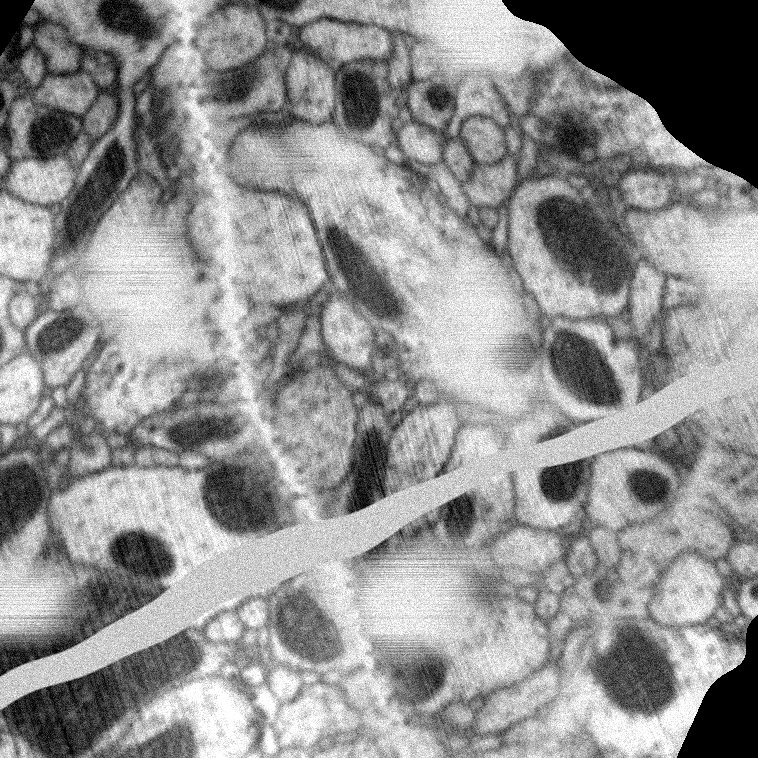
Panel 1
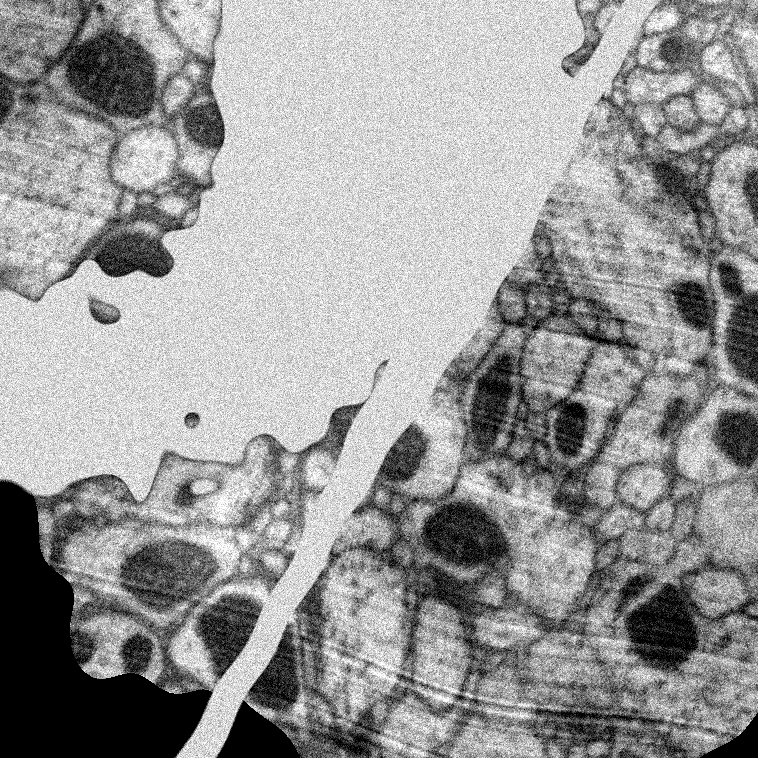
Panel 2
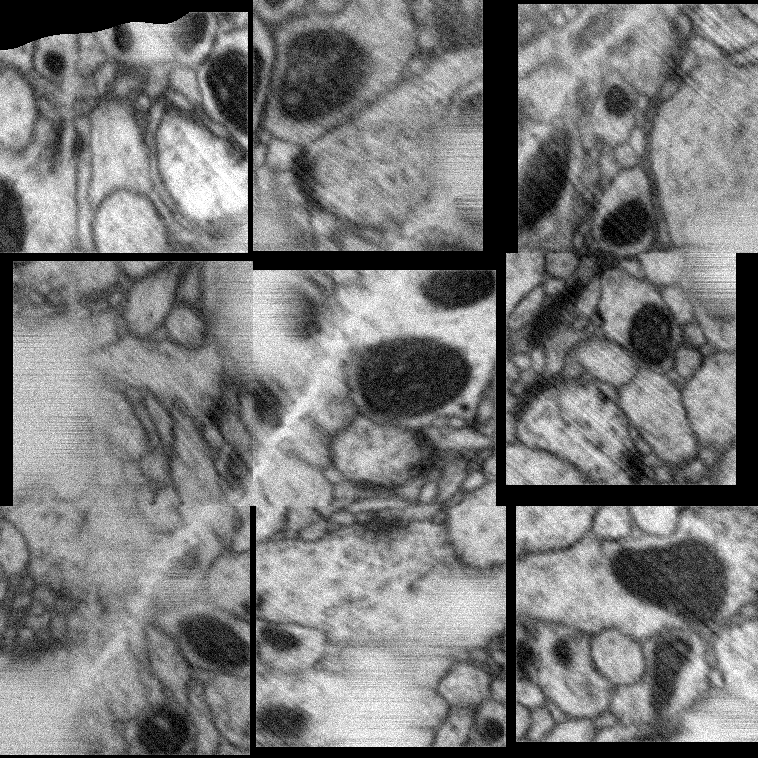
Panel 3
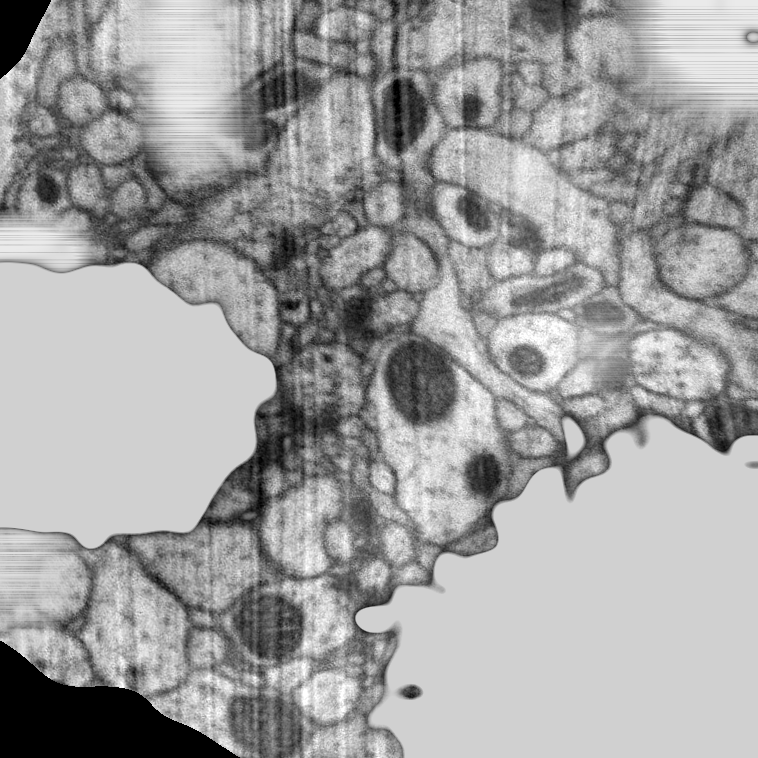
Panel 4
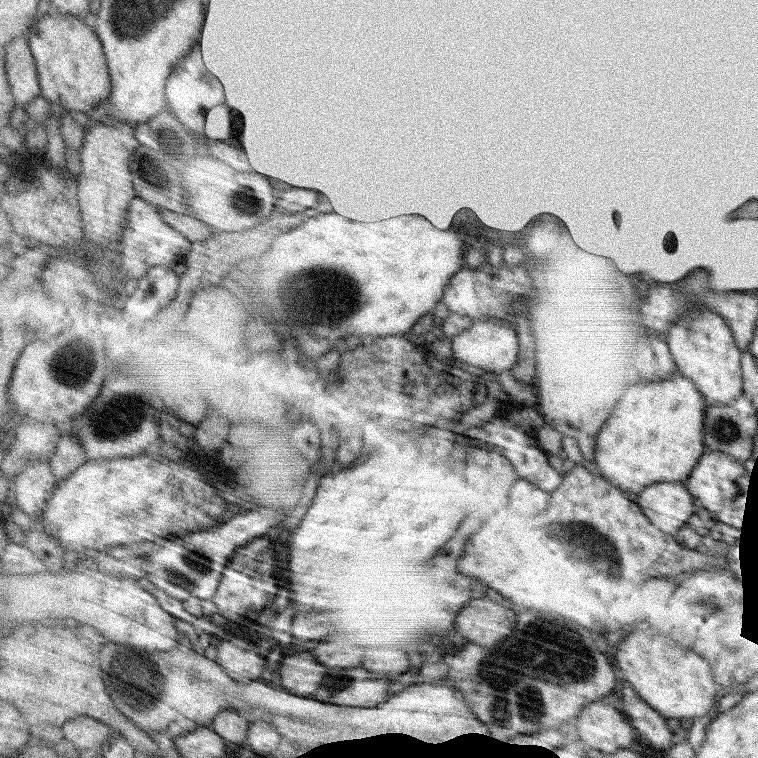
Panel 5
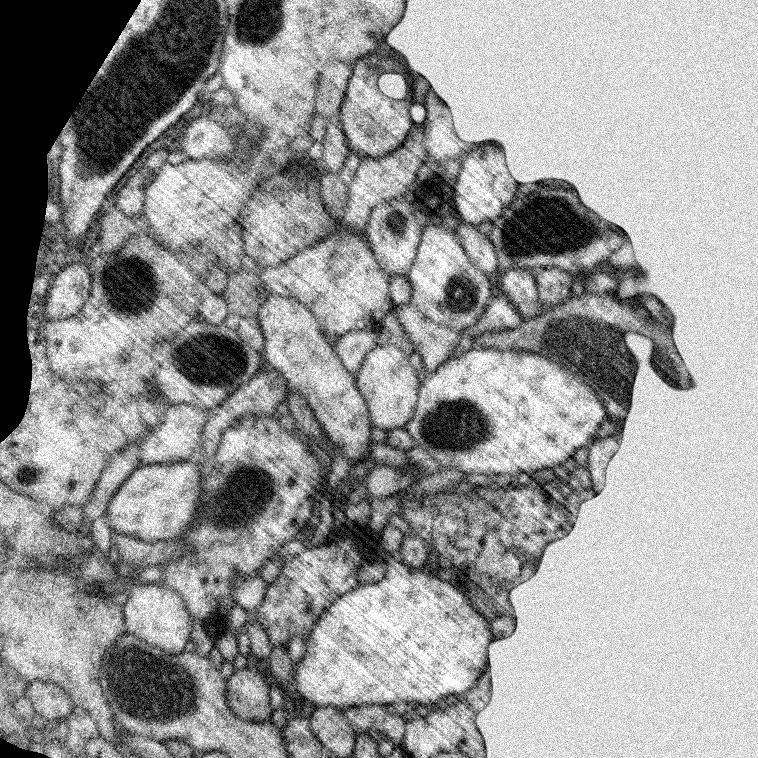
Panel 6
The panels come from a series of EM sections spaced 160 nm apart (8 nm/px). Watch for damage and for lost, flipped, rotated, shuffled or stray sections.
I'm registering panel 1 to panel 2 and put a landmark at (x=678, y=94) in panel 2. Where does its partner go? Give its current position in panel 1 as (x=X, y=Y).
(x=456, y=138)

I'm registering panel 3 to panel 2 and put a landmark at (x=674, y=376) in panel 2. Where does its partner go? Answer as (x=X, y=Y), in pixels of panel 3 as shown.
(x=226, y=563)

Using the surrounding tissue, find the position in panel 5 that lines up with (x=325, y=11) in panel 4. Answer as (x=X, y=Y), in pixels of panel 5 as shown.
(x=37, y=549)

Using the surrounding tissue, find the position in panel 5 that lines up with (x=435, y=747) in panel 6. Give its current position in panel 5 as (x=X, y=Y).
(x=447, y=604)

